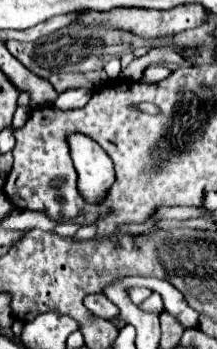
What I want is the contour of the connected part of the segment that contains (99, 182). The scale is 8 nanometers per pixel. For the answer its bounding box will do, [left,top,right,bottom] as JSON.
[69,135,115,201]

